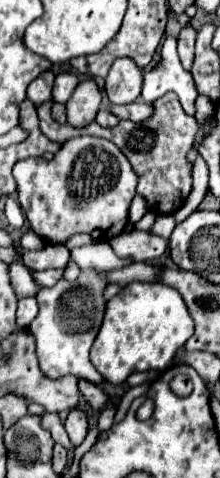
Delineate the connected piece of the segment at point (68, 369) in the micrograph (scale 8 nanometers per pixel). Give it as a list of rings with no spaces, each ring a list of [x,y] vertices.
[[[96,242],[90,246],[80,248],[80,276],[76,282],[58,280],[52,288],[42,288],[36,294],[40,312],[28,326],[36,340],[36,356],[40,360],[40,370],[52,378],[58,380],[66,374],[74,374],[78,378],[84,378],[92,384],[102,384],[102,376],[92,366],[88,352],[90,346],[102,326],[104,312],[106,312],[106,300],[104,300],[104,288],[108,286],[106,272],[118,270],[124,266],[130,266],[132,258],[118,258],[108,242]]]

